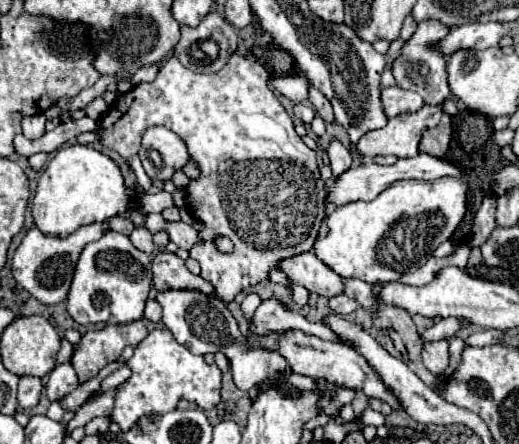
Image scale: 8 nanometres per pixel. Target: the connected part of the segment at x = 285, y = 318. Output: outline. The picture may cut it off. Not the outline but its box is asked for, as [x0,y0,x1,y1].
[252,298,342,342]

